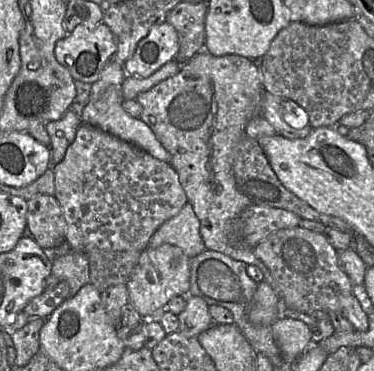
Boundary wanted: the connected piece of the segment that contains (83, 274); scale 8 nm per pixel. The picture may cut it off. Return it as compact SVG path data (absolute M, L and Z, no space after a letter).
M70 251L52 260L51 275L65 280L69 285L69 297L74 296L90 282L88 253Z

